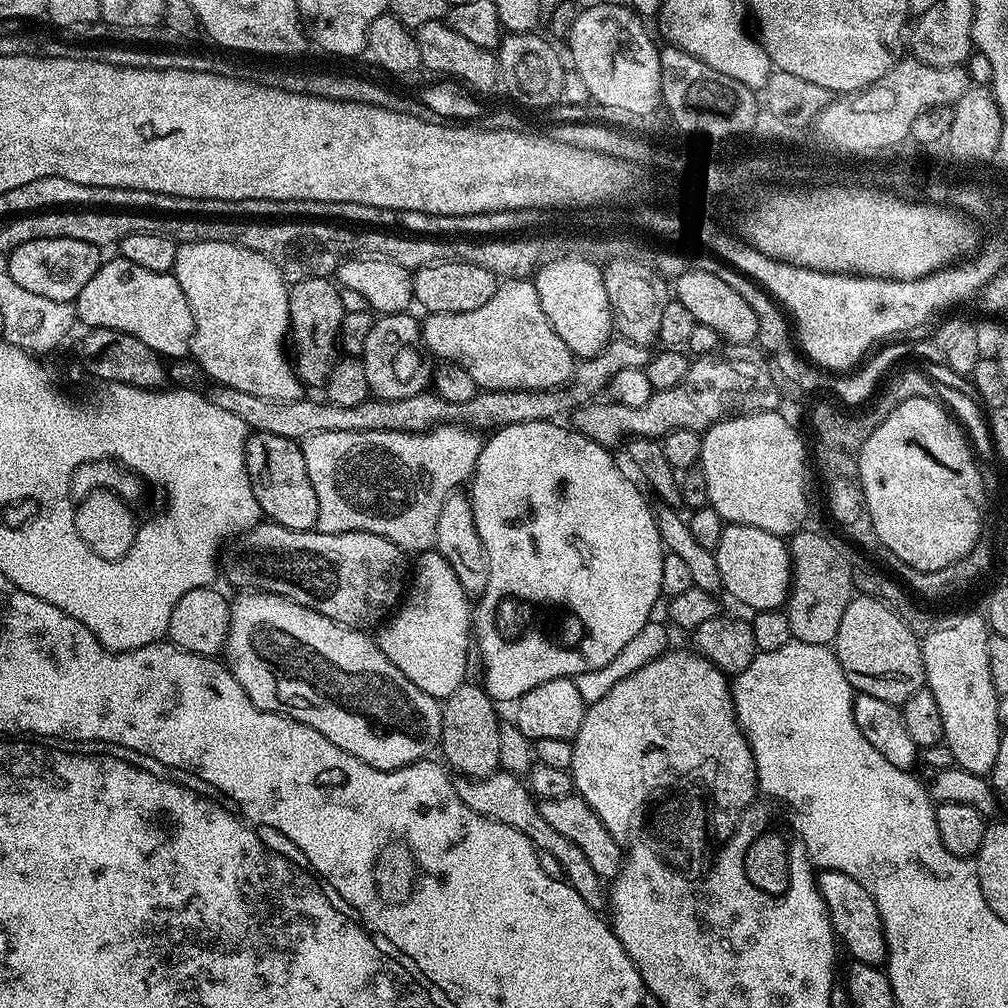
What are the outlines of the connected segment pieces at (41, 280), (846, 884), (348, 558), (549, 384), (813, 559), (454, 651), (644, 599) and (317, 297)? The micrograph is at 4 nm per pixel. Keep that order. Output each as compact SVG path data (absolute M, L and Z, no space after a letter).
M38 238L34 242L22 242L15 250L7 253L10 278L30 290L30 294L42 294L59 304L75 301L77 294L94 278L101 266L101 249L90 242L78 242L78 238Z
M825 868L817 875L816 889L822 894L824 905L828 908L832 931L836 933L837 941L849 952L851 958L857 964L885 963L888 951L884 941L884 927L882 918L878 914L878 906L854 878L842 874L833 868Z
M261 522L255 524L250 531L235 537L231 547L222 556L222 576L225 576L236 590L272 592L276 596L298 602L330 618L336 624L345 624L347 628L375 629L401 603L406 592L406 568L404 572L406 553L403 548L378 534L369 532L326 534L315 530L295 532L284 528L281 524Z
M528 278L497 283L492 297L478 310L462 314L429 312L423 317L422 331L425 349L437 361L462 366L474 378L477 389L486 392L545 392L565 387L576 371L577 357L550 326L542 302L538 302L535 283Z
M801 530L791 537L792 590L788 593L786 611L793 637L811 644L831 645L838 634L842 614L854 595L853 565L848 565L844 552L828 536Z
M422 552L415 560L416 569L413 572L411 569L406 599L395 609L394 614L383 621L374 639L382 654L386 654L386 658L390 658L390 662L398 666L398 670L402 670L402 674L406 674L406 678L410 678L410 682L418 686L418 690L442 702L447 696L454 694L454 690L458 690L458 686L465 683L467 677L464 675L468 672L468 631L472 628L472 612L468 609L470 597L462 590L458 578L454 578L450 562L446 562L446 558L442 558L439 552Z
M550 420L518 422L495 429L489 436L492 437L489 440L487 437L481 443L476 468L470 477L474 522L490 562L490 582L486 582L486 590L479 596L477 604L480 605L476 608L476 644L480 647L480 660L484 663L482 684L488 695L496 702L515 702L522 694L534 690L534 686L542 686L542 682L550 682L554 678L586 676L599 668L606 668L618 658L618 654L626 650L628 644L634 642L643 628L649 627L651 620L648 619L656 608L656 599L662 596L662 562L666 549L659 538L654 508L644 501L640 493L641 485L622 474L617 457L612 457L605 445L586 438L571 426L563 428L560 422Z
M315 276L297 280L288 289L290 302L290 359L297 376L305 385L323 385L338 359L340 323L344 307L340 288L329 277Z

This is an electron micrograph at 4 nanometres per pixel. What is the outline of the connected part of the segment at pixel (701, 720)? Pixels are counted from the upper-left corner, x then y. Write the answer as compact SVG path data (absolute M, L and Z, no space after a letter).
M665 650L653 658L648 660L646 666L641 668L633 668L629 676L624 676L622 682L617 684L609 684L606 698L591 701L587 705L584 717L582 718L582 726L578 726L578 734L572 741L572 787L582 797L586 803L594 810L594 814L598 814L598 818L602 818L602 826L606 826L606 830L610 830L610 834L615 840L628 842L633 839L632 831L636 828L636 823L644 816L644 811L648 808L648 803L655 796L660 796L663 792L668 792L671 788L676 788L679 784L701 784L708 791L708 796L712 799L712 812L710 808L710 832L713 837L718 838L717 841L723 842L735 832L741 820L744 818L745 812L753 807L755 796L758 796L758 785L756 783L756 767L754 766L754 758L752 751L748 745L748 739L744 736L744 731L740 728L740 723L736 720L736 707L732 701L732 685L729 677L718 666L714 666L714 662L710 662L701 656L695 650L689 652L671 652Z

